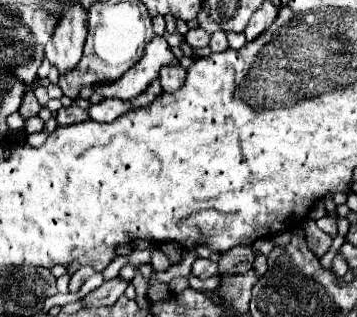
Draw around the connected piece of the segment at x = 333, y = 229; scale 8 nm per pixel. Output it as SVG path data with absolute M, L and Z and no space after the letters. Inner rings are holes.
M328 215L320 218L316 221L317 226L325 233L331 235L331 237L335 238L337 236L337 223L338 221L329 217Z

